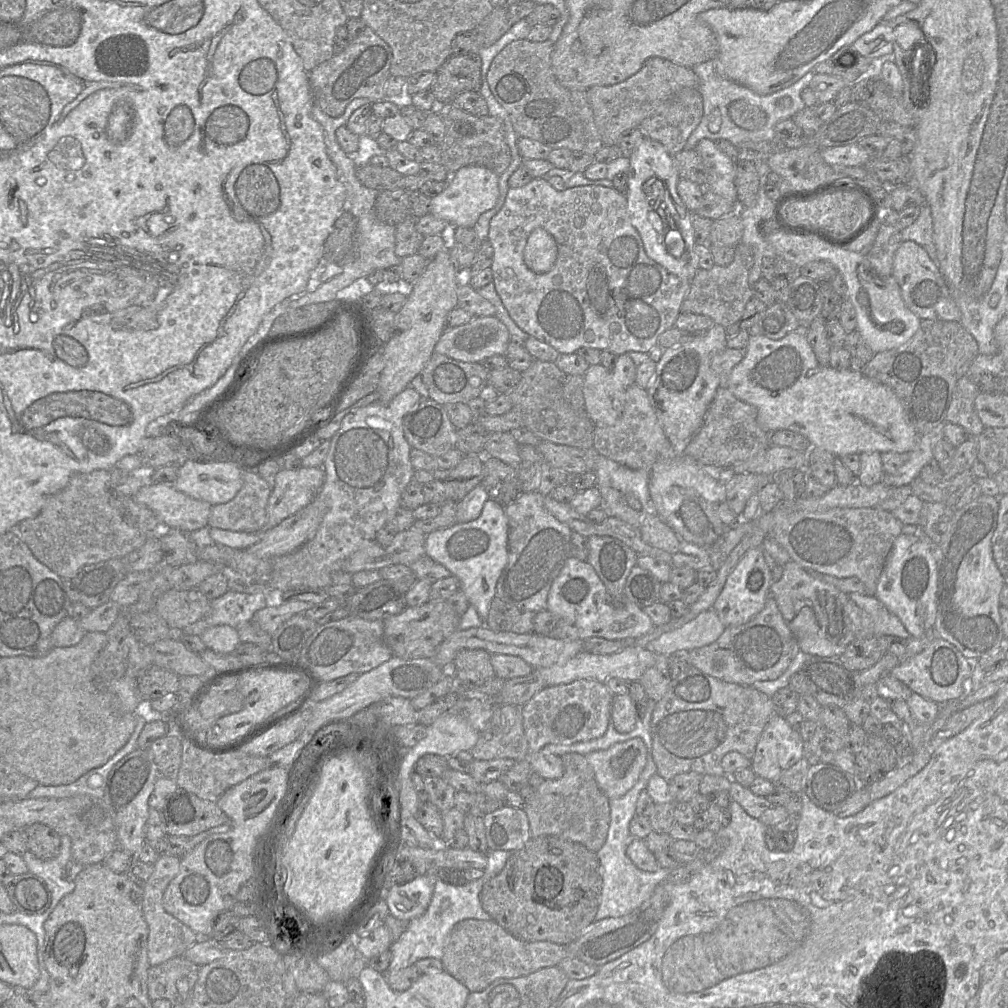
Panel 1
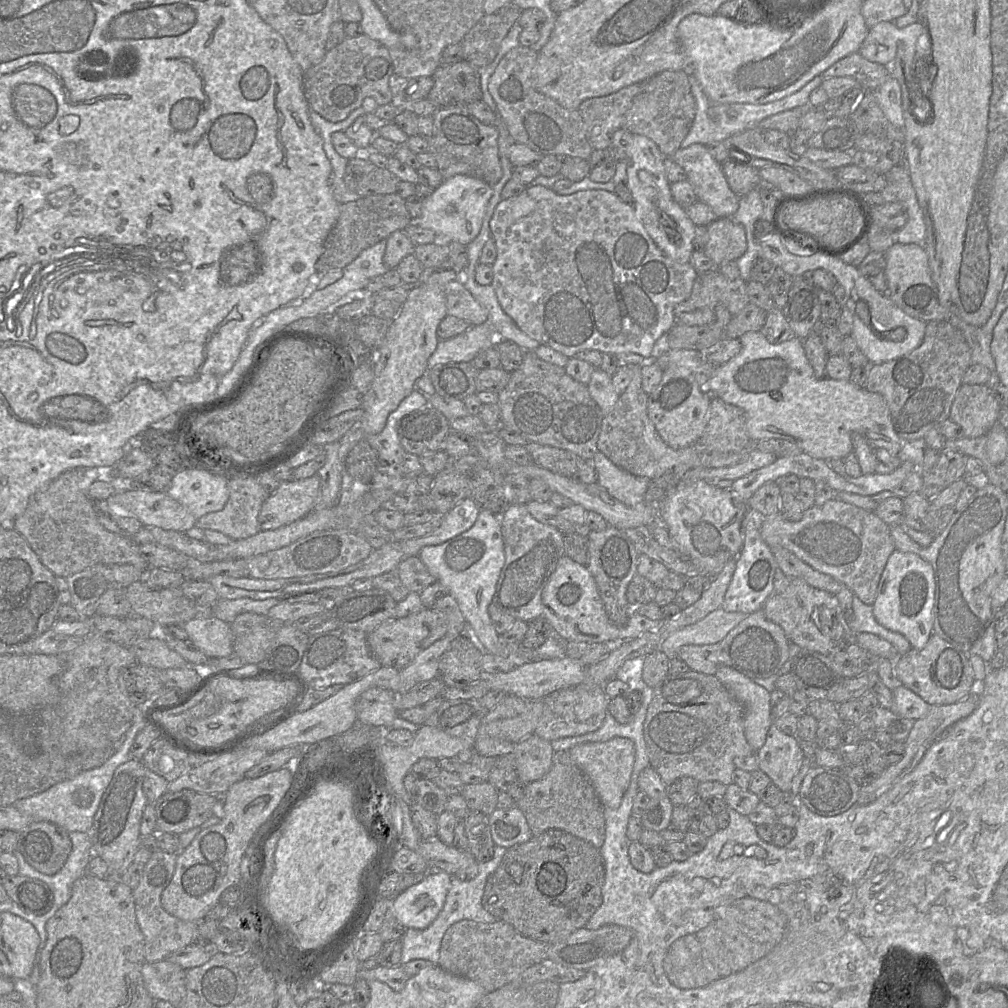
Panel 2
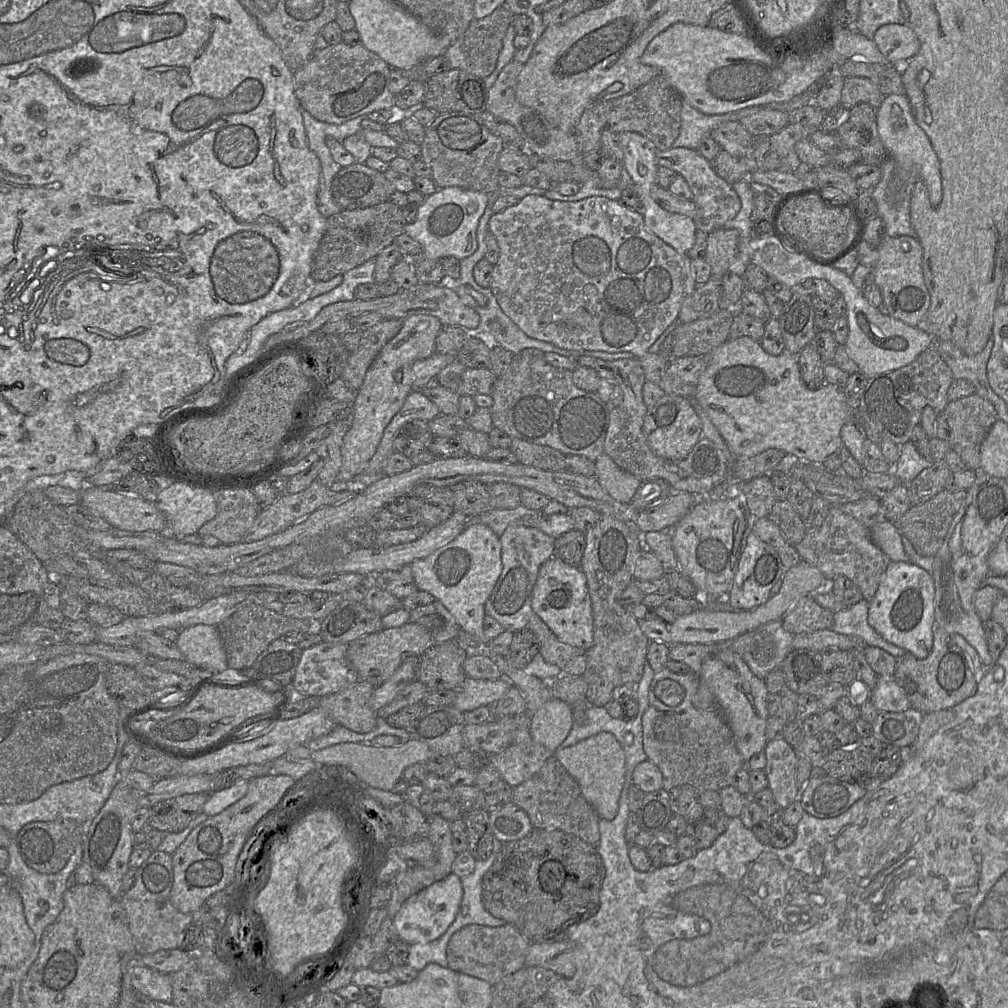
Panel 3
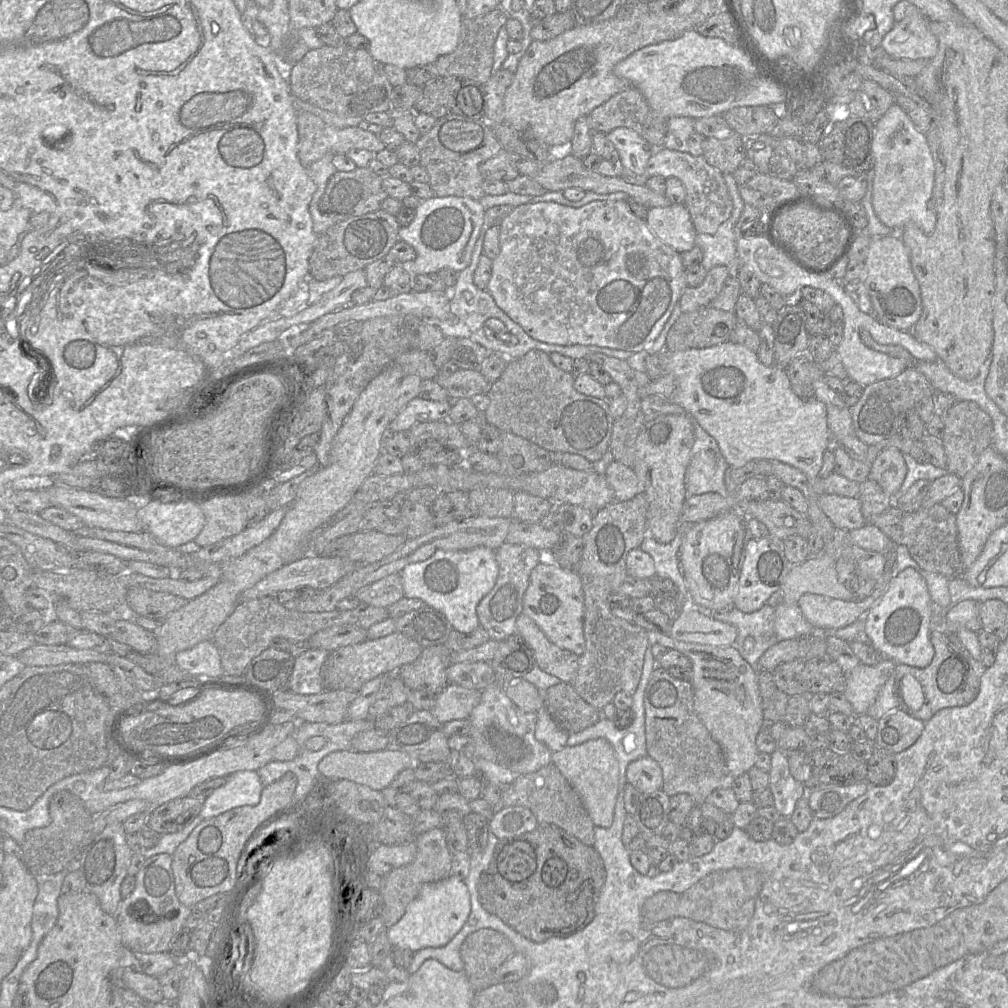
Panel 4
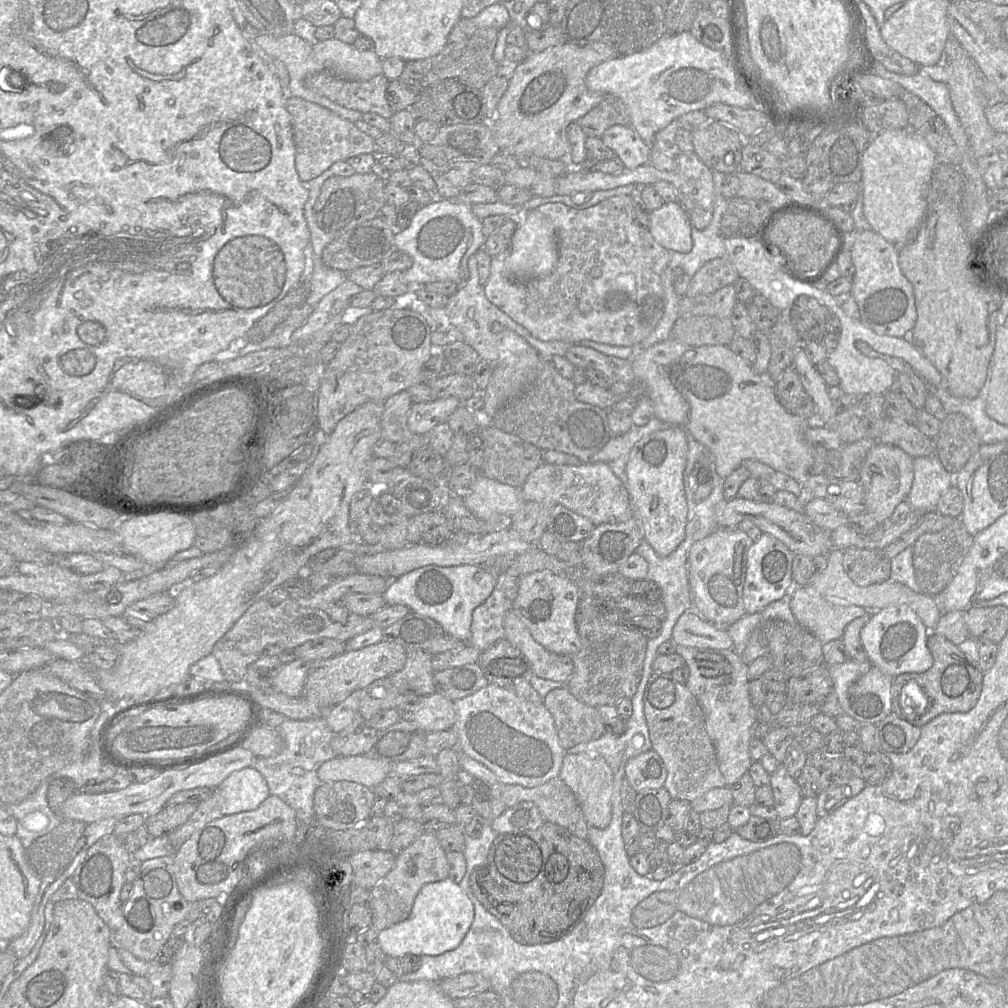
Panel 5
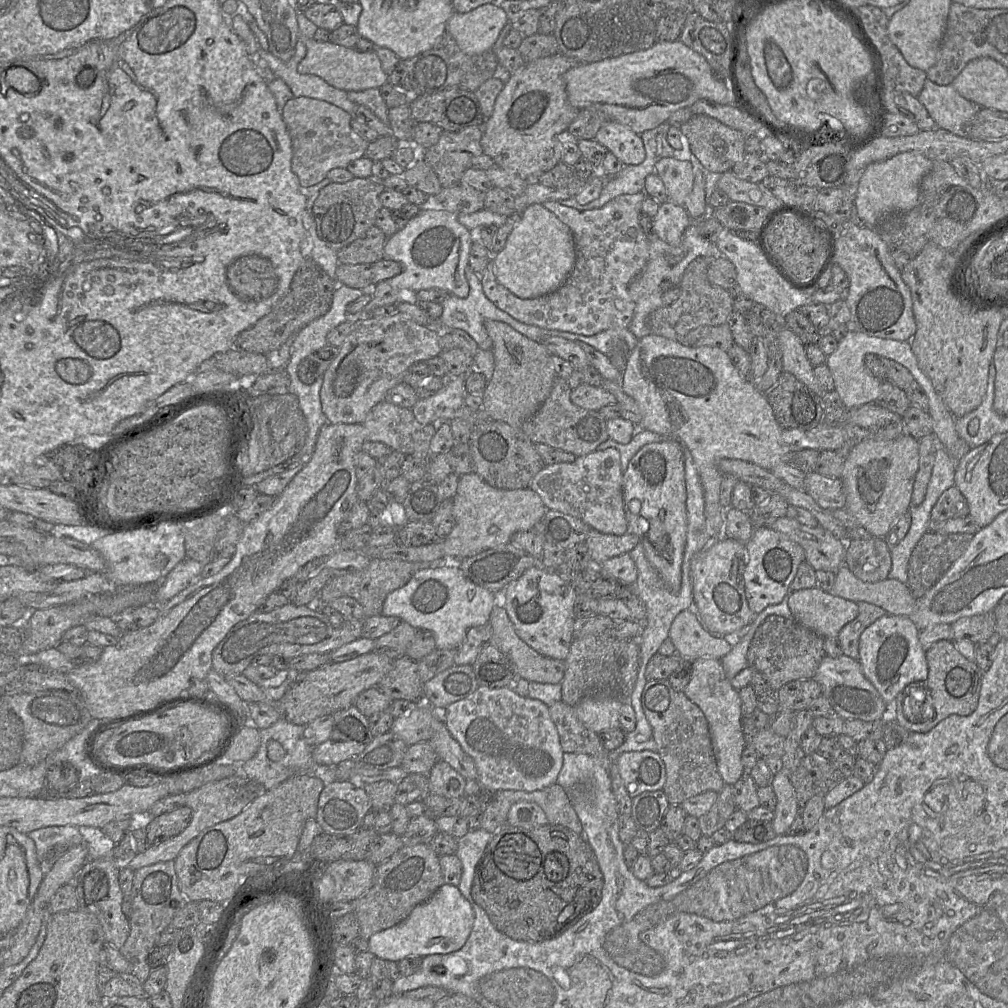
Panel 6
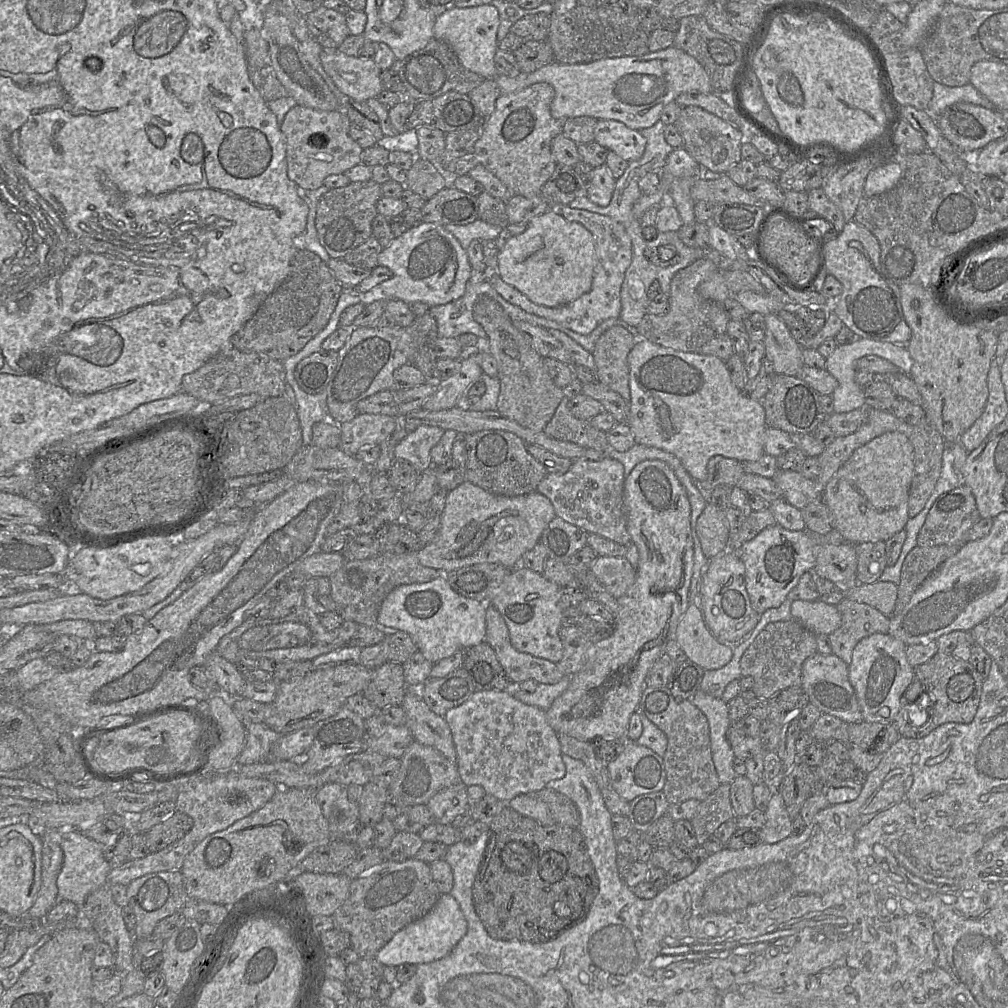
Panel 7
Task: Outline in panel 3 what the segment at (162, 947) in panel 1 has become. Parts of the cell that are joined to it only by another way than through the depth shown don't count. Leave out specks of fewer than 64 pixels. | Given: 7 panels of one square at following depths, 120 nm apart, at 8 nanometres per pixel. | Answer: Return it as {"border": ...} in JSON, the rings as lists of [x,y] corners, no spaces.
{"border":[[[156,850],[137,869],[134,885],[120,897],[136,952],[139,955],[148,955],[159,950],[180,949],[186,930],[193,923],[192,914],[181,913],[171,903],[172,885],[172,855]]]}

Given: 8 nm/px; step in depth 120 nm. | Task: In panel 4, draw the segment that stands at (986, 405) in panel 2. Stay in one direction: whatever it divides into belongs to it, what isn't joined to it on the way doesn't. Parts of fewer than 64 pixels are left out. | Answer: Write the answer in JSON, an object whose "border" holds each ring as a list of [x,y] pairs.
{"border":[[[973,401],[955,403],[941,413],[944,423],[942,444],[947,456],[947,472],[963,478],[978,462],[981,453],[991,445],[993,422],[989,414]]]}

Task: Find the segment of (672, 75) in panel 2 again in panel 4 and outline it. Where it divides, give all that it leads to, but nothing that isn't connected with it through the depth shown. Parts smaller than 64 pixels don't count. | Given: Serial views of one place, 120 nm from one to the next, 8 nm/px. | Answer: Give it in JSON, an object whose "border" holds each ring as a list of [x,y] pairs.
{"border":[[[634,87],[614,95],[605,103],[596,107],[589,115],[589,126],[593,131],[609,134],[616,128],[625,127],[634,130],[642,138],[647,140],[654,148],[661,148],[667,134],[667,122],[669,119],[655,112],[643,94]]]}

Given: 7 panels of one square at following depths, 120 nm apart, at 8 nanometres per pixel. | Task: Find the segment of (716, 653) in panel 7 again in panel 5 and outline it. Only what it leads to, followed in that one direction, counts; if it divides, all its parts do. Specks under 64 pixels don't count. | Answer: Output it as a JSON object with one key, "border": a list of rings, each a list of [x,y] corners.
{"border":[[[685,611],[673,627],[675,644],[704,648],[732,649],[733,640],[726,629],[720,629],[708,620],[702,620],[691,611]]]}

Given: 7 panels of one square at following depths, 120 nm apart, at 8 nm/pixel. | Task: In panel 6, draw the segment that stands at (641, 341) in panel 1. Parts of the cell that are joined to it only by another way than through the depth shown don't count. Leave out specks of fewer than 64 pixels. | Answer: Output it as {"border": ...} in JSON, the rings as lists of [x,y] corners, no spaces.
{"border":[[[644,192],[624,194],[615,197],[603,207],[579,211],[558,201],[548,201],[543,206],[569,227],[575,244],[575,264],[565,283],[555,292],[533,299],[521,299],[501,285],[495,276],[495,263],[487,264],[482,274],[482,287],[486,297],[499,309],[514,319],[542,329],[559,330],[585,336],[592,336],[614,328],[629,328],[635,303],[628,292],[629,283],[644,269],[649,260],[648,235],[639,223]]]}

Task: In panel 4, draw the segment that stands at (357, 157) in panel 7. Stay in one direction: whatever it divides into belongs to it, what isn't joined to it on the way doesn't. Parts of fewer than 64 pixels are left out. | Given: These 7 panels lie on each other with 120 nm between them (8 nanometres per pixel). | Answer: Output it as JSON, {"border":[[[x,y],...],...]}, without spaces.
{"border":[[[303,110],[297,111],[298,129],[298,157],[302,166],[308,169],[314,162],[320,160],[327,153],[346,154],[353,149],[369,150],[377,153],[385,149],[385,145],[378,135],[363,130],[358,126],[337,128],[325,123],[320,117]]]}

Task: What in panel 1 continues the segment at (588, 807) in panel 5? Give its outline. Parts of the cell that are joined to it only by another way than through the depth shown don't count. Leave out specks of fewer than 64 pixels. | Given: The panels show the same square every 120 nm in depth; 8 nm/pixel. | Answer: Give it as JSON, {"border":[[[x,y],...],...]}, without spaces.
{"border":[[[634,738],[606,750],[588,753],[585,758],[593,769],[599,788],[609,799],[614,799],[625,795],[639,780],[646,765],[647,748],[642,739]]]}

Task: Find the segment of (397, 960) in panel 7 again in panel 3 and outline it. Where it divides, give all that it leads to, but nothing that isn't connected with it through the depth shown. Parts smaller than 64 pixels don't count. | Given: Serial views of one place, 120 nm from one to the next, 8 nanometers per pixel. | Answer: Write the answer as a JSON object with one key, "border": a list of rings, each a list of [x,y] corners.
{"border":[[[450,873],[444,879],[410,896],[393,918],[393,924],[399,939],[409,945],[428,943],[438,939],[454,921],[459,911],[462,897],[462,881],[454,873]]]}

